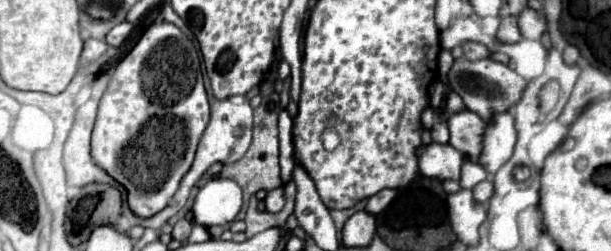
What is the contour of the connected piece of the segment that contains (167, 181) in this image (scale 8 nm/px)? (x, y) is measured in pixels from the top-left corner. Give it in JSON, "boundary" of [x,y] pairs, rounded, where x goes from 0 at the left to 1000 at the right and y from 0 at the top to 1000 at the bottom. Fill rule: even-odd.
{"boundary":[[[254,84],[234,131],[227,171],[205,219],[205,235],[195,243],[178,347],[162,402],[149,546],[149,625],[159,665],[208,753],[208,817],[218,857],[241,873],[277,817],[296,713],[313,673],[322,570],[339,490],[342,410],[316,163],[283,92]]]}

